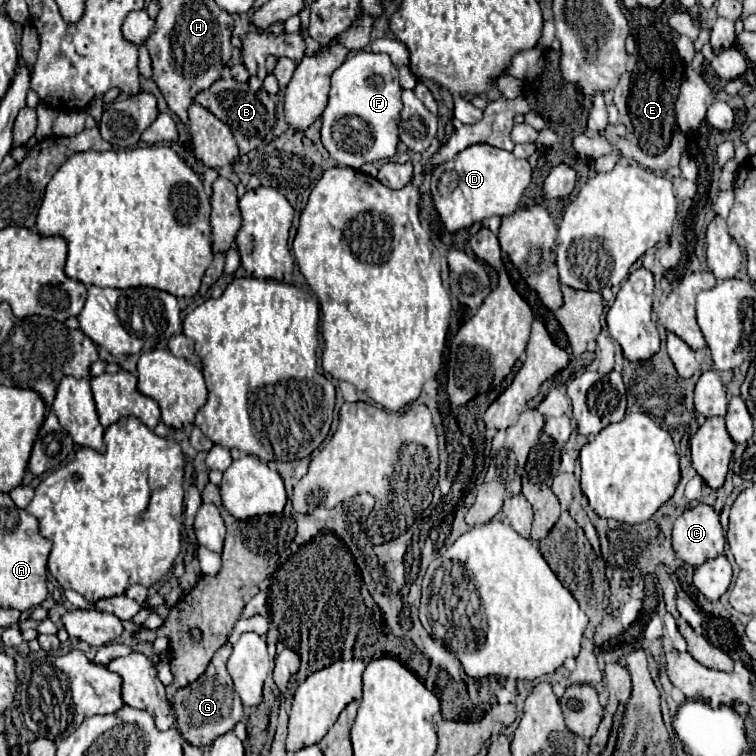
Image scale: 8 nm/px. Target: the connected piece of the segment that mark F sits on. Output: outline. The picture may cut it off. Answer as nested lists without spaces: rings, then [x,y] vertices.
[[[360,50],[332,74],[328,104],[322,112],[322,144],[330,156],[348,168],[386,160],[396,154],[398,120],[402,112],[398,68],[386,54]]]

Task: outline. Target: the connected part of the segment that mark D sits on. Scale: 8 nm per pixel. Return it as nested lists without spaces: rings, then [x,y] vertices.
[[[474,144],[460,152],[446,164],[440,164],[432,172],[432,198],[434,206],[448,232],[470,228],[474,222],[482,222],[490,216],[512,214],[524,190],[530,186],[532,166],[528,160],[516,158],[512,152],[494,148],[490,144]]]

